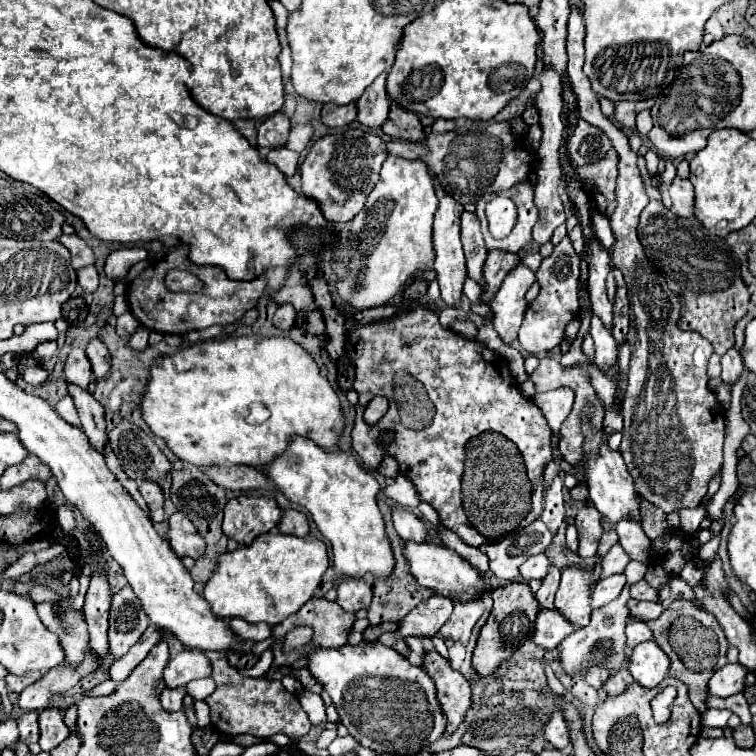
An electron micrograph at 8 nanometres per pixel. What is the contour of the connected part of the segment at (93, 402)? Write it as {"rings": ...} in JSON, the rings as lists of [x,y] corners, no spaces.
{"rings":[[[68,382],[68,394],[74,400],[74,406],[78,410],[78,416],[82,420],[82,430],[90,438],[90,444],[102,452],[102,446],[106,444],[106,424],[104,424],[104,406],[84,388]]]}

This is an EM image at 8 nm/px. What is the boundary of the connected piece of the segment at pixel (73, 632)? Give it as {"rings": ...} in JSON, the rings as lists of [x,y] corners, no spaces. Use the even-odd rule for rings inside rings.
{"rings":[[[68,598],[58,602],[36,604],[36,610],[42,624],[58,636],[60,646],[66,654],[64,664],[78,666],[84,660],[88,646],[88,626],[84,614],[74,610]]]}

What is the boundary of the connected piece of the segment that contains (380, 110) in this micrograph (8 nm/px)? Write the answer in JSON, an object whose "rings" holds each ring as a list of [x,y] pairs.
{"rings":[[[386,74],[378,76],[378,80],[372,86],[368,86],[368,92],[364,92],[364,96],[356,102],[356,106],[358,106],[356,120],[362,126],[380,128],[388,120],[390,100],[388,100],[388,94],[384,90],[384,84],[386,84]]]}

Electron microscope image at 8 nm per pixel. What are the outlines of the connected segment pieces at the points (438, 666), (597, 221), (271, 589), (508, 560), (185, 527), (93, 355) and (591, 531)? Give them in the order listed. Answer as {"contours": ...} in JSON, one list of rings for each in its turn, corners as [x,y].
{"contours":[[[[426,652],[422,668],[434,680],[436,698],[446,716],[444,736],[450,736],[464,720],[464,714],[470,708],[470,684],[438,652]]],[[[592,208],[592,228],[594,228],[594,234],[596,234],[598,242],[604,248],[610,248],[614,244],[615,238],[612,234],[612,228],[610,228],[610,220],[602,218],[602,216],[596,216],[596,208]]],[[[266,532],[260,534],[250,546],[240,546],[232,552],[224,552],[214,570],[210,580],[204,586],[204,598],[210,602],[212,612],[220,618],[242,618],[250,624],[256,622],[268,622],[268,624],[280,624],[290,614],[296,614],[304,602],[308,602],[314,592],[320,588],[322,574],[328,568],[328,552],[326,544],[322,540],[304,540],[298,536],[288,536],[280,532]]],[[[534,520],[526,528],[510,532],[504,540],[494,544],[480,546],[482,552],[490,558],[490,572],[502,580],[514,580],[518,576],[520,564],[532,556],[540,554],[552,542],[552,534],[542,520]]],[[[177,511],[168,518],[168,542],[178,556],[192,556],[194,560],[204,556],[204,540],[196,532],[194,524]]],[[[94,338],[88,348],[86,348],[86,354],[92,362],[92,370],[94,370],[94,378],[100,380],[104,378],[108,372],[110,372],[110,354],[108,354],[108,348],[104,346],[104,342],[100,342],[100,338]]],[[[584,506],[578,510],[576,516],[576,528],[578,528],[578,556],[590,558],[598,550],[598,542],[602,536],[602,526],[600,526],[600,512],[596,512],[594,506]]]]}

